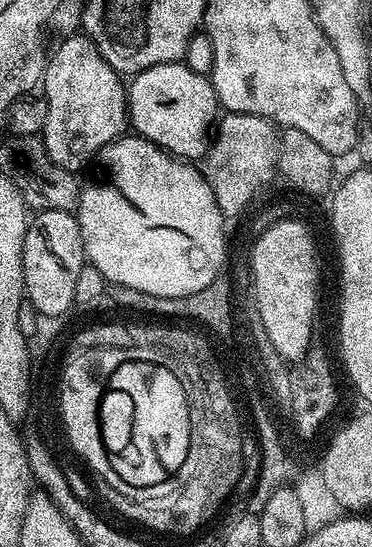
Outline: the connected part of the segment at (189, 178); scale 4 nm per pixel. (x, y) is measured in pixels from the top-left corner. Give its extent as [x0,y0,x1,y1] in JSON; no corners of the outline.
[77,133,228,298]

